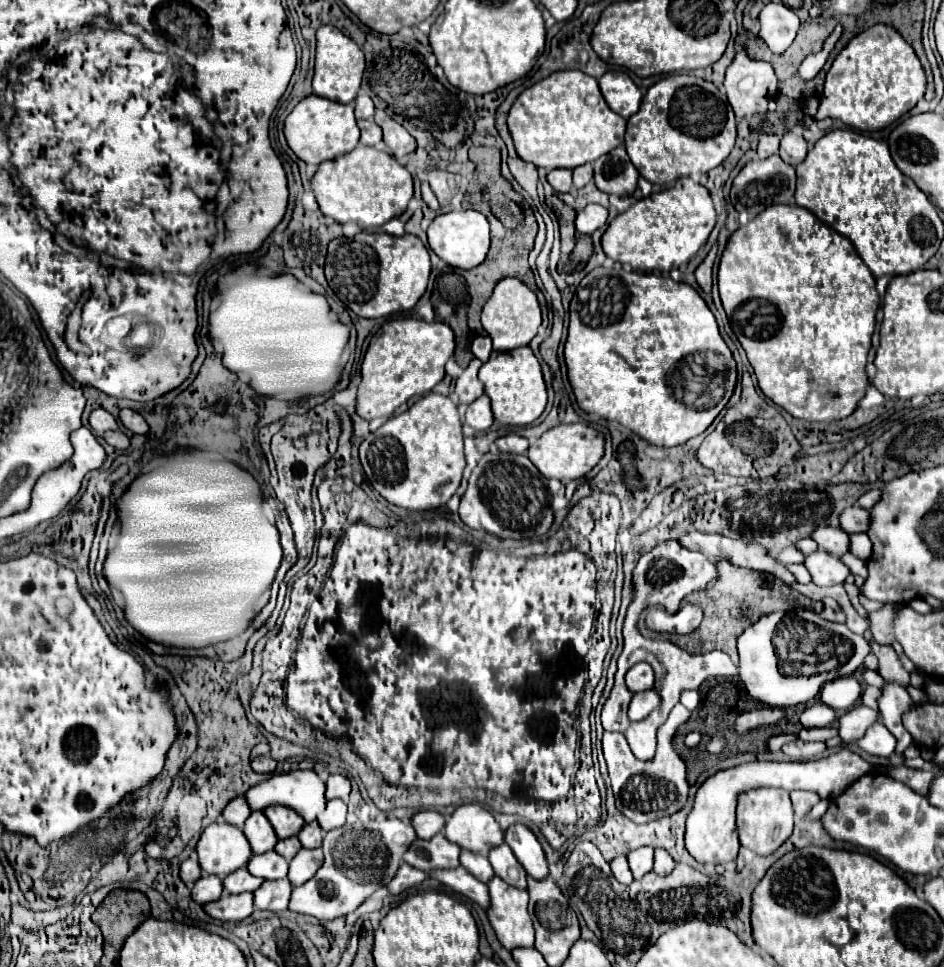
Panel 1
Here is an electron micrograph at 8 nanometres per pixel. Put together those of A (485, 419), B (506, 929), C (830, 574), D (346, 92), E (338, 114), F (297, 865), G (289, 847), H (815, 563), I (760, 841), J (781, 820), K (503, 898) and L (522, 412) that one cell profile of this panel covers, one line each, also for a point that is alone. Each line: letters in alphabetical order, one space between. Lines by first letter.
A
B K
C H
D
E
F
G
I J
L

